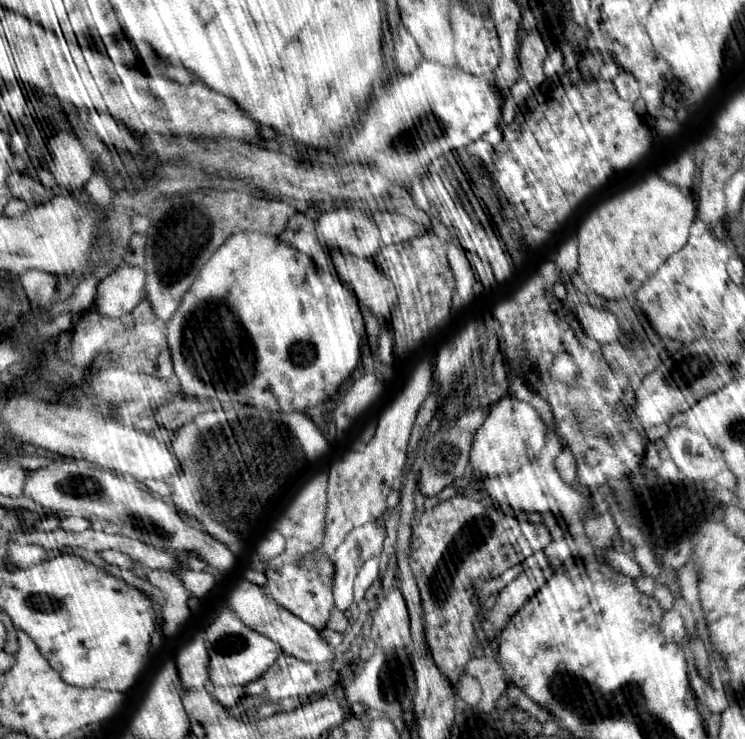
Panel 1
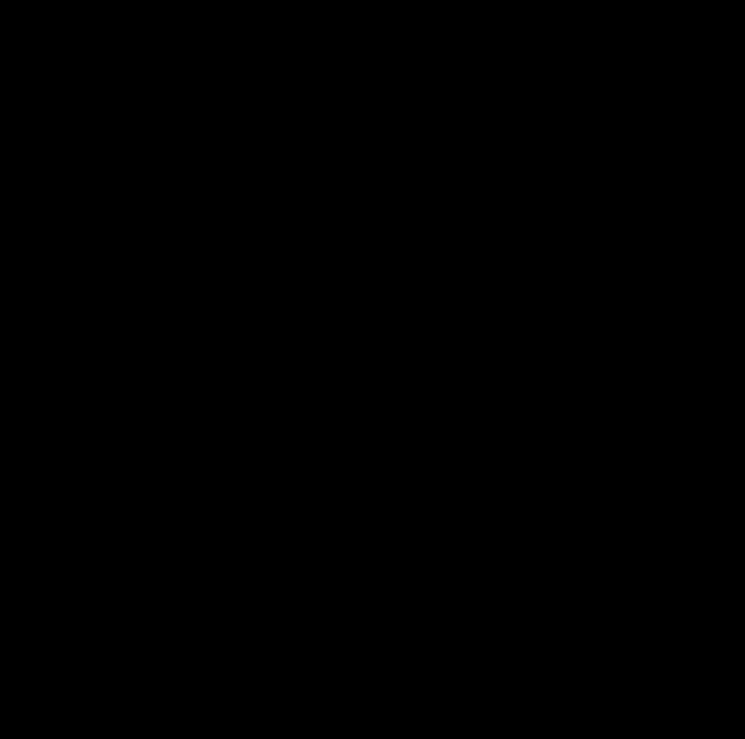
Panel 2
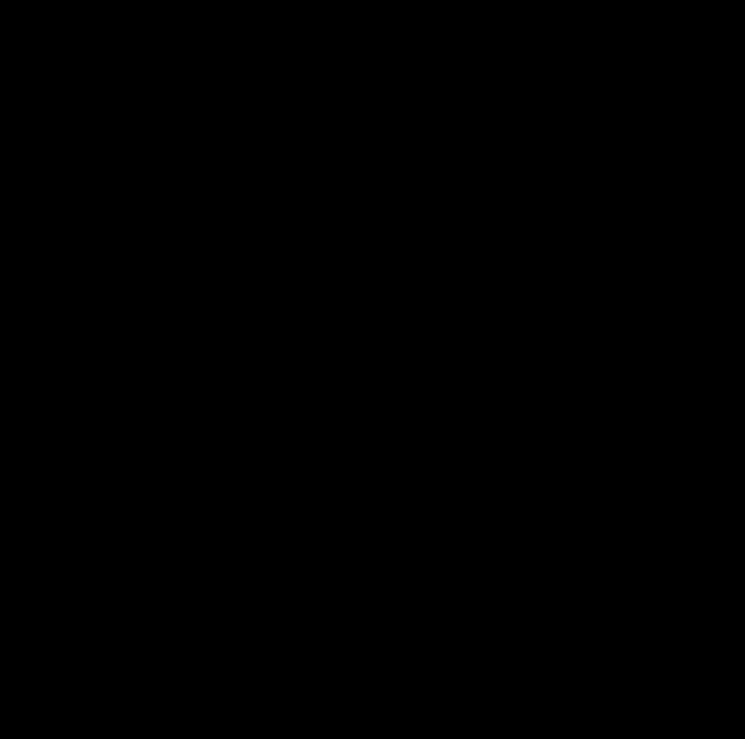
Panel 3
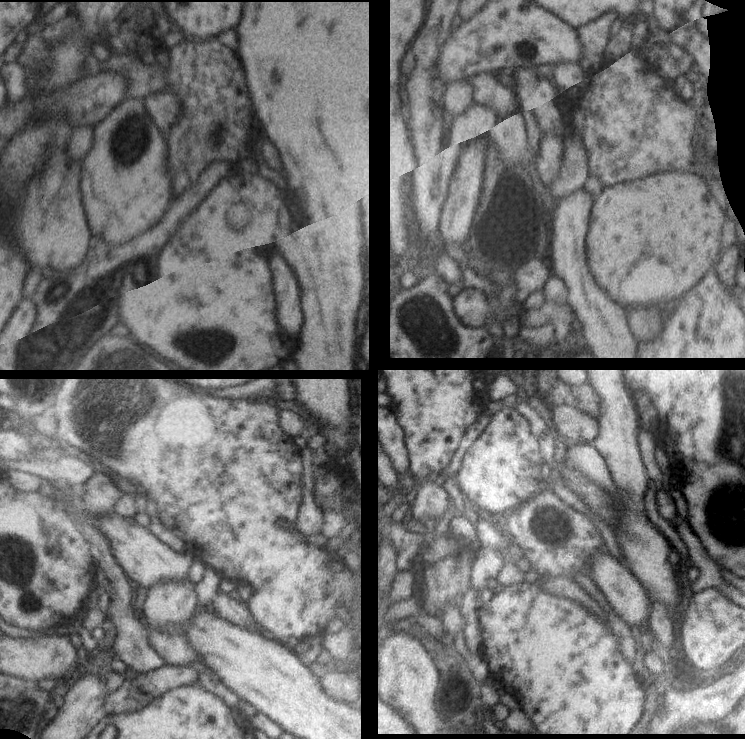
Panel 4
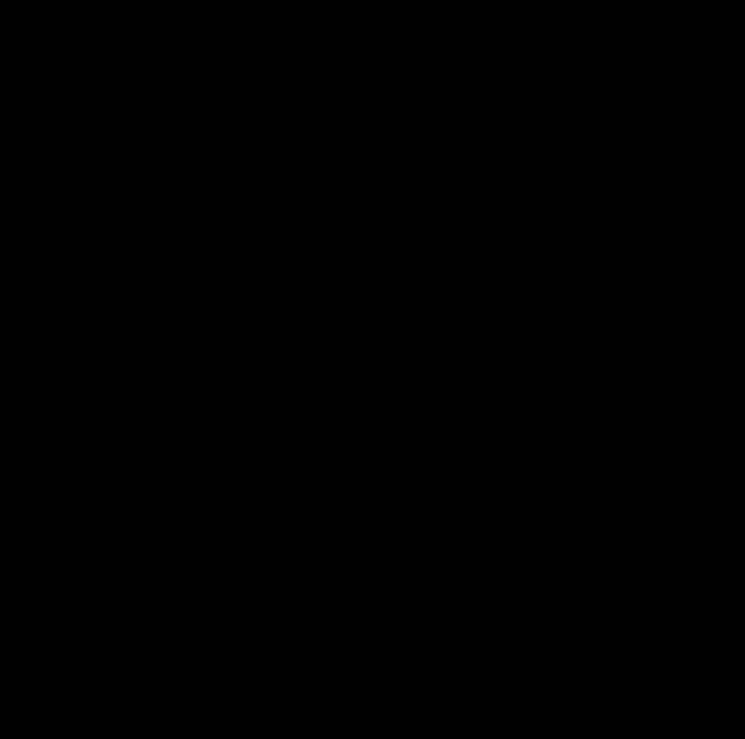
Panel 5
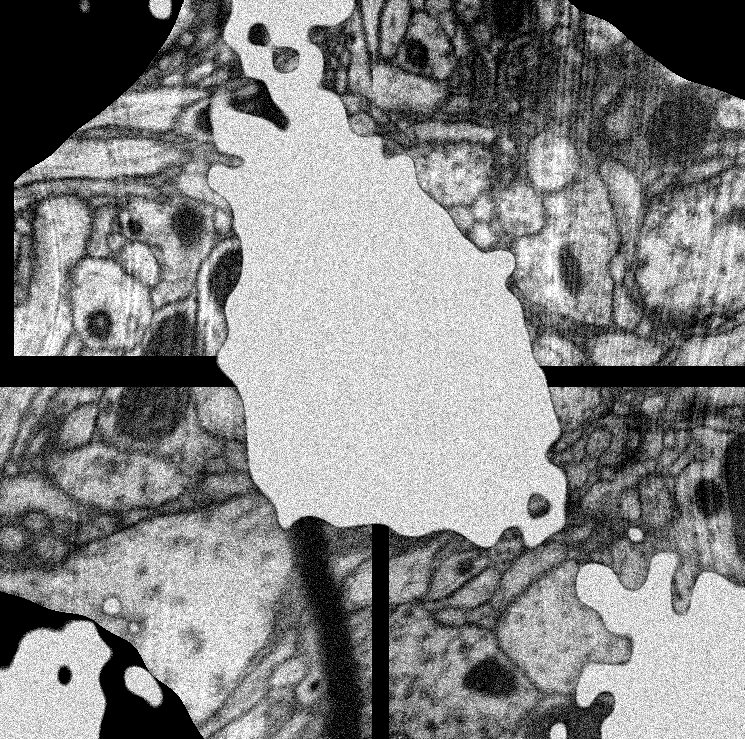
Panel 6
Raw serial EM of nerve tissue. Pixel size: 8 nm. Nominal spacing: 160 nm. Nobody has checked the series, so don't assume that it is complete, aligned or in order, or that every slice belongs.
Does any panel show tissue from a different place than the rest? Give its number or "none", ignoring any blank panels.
none

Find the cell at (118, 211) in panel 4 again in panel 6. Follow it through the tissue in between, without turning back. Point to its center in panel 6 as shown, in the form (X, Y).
(109, 304)

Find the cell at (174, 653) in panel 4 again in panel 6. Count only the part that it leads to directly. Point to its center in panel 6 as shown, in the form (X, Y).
(425, 48)

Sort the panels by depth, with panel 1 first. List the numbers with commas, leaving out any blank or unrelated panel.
1, 6, 4

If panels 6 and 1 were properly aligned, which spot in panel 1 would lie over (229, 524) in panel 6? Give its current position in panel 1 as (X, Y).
(320, 160)

